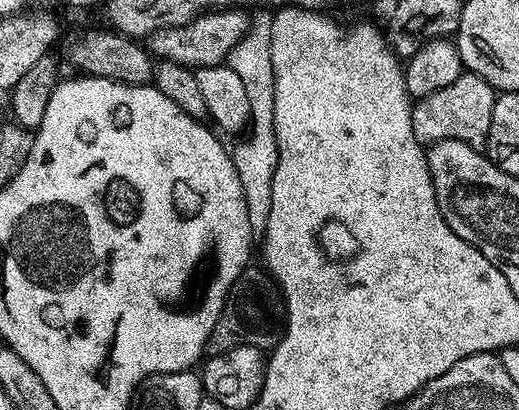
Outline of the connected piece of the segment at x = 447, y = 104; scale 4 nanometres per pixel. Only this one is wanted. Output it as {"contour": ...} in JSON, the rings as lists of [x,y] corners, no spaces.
{"contour":[[[463,71],[454,82],[434,91],[427,97],[419,97],[413,102],[412,135],[424,147],[429,147],[444,139],[456,139],[468,143],[473,149],[485,150],[488,126],[492,124],[492,107],[496,90],[475,73]]]}

